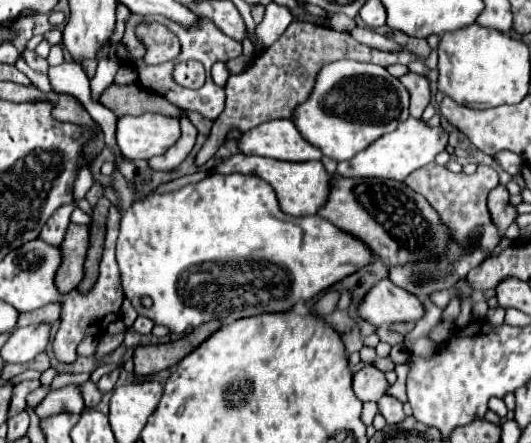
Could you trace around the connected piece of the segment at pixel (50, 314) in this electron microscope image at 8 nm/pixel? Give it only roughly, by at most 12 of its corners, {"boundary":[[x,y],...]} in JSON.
{"boundary":[[49,303],[37,311],[21,313],[19,327],[57,321],[61,303]]}

